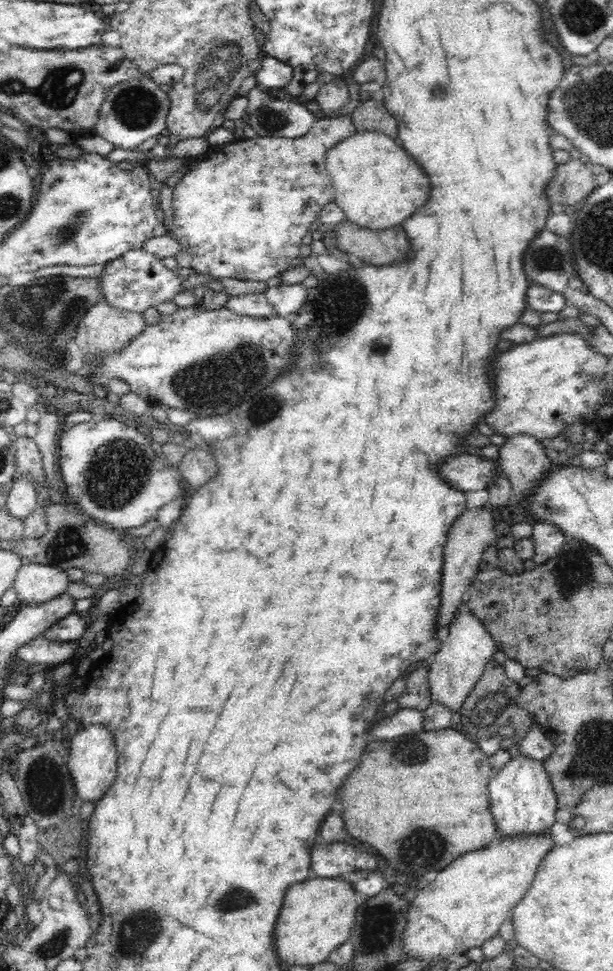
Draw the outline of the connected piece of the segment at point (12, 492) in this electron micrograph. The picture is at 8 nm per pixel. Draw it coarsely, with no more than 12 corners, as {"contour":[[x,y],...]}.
{"contour":[[31,476],[7,485],[6,509],[24,522],[37,508]]}

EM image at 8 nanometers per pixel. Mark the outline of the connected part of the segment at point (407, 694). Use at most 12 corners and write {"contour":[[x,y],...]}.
{"contour":[[422,661],[394,699],[400,709],[424,710],[430,703],[429,666]]}

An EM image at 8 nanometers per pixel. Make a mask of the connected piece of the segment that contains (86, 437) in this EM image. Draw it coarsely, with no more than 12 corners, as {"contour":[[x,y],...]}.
{"contour":[[116,418],[60,434],[60,487],[85,515],[136,528],[178,470]]}

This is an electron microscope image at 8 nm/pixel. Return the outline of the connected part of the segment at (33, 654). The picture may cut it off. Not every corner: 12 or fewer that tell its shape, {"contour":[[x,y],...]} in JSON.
{"contour":[[32,638],[17,651],[30,666],[68,663],[81,650],[79,641]]}

